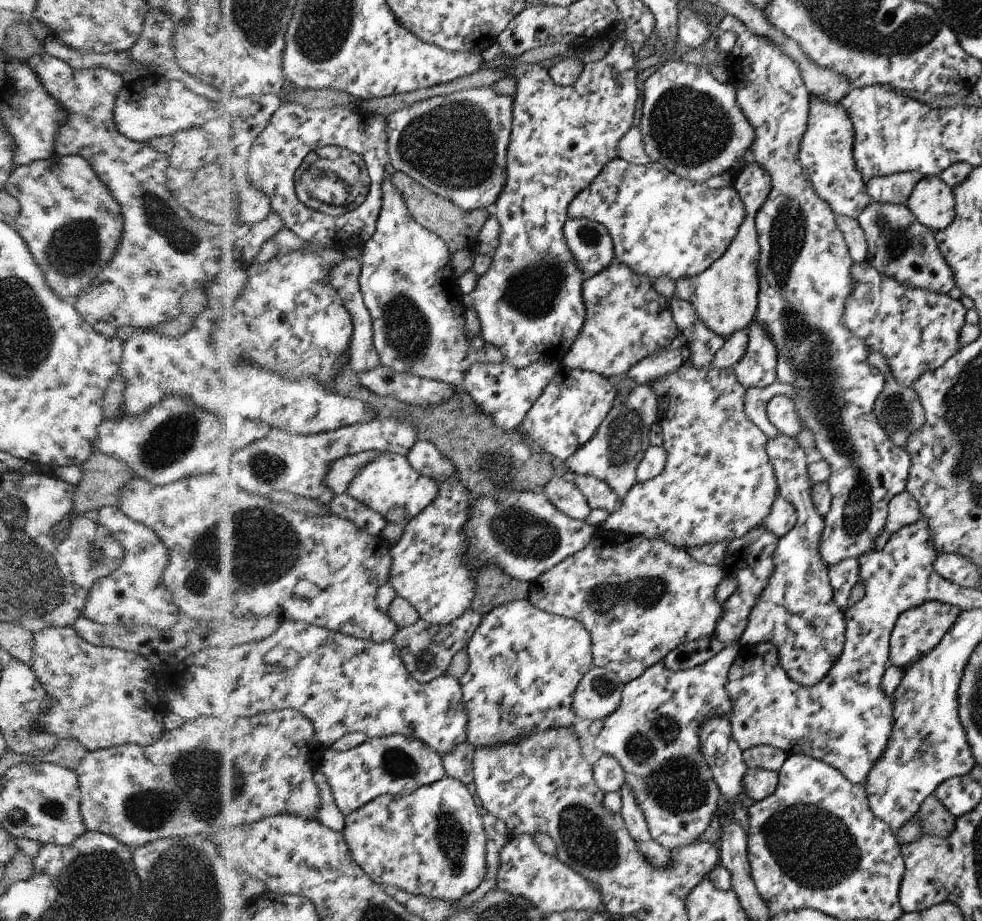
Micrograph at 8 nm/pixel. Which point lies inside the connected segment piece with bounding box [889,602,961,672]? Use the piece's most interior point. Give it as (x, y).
(917, 632)

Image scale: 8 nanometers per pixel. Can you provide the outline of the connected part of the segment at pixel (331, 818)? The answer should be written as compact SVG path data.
M318 770L315 780L318 782L320 790L322 790L322 808L320 808L320 812L318 812L319 821L325 823L325 825L332 828L332 830L344 832L347 824L347 816L341 807L338 806L328 776L326 776L322 770Z

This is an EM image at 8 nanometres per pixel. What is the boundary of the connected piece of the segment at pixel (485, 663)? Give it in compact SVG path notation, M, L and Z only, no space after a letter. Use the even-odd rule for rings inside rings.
M528 599L508 602L482 615L467 649L470 670L461 678L461 683L470 713L468 742L474 750L524 738L532 730L544 732L554 726L574 726L579 720L573 706L574 693L582 676L592 668L593 647L592 635L578 619L550 614Z

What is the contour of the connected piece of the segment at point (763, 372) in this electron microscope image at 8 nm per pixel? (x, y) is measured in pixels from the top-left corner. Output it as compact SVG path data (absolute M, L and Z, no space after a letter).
M754 320L748 328L748 346L735 364L738 382L748 388L764 388L777 380L778 348L770 338L770 330Z

